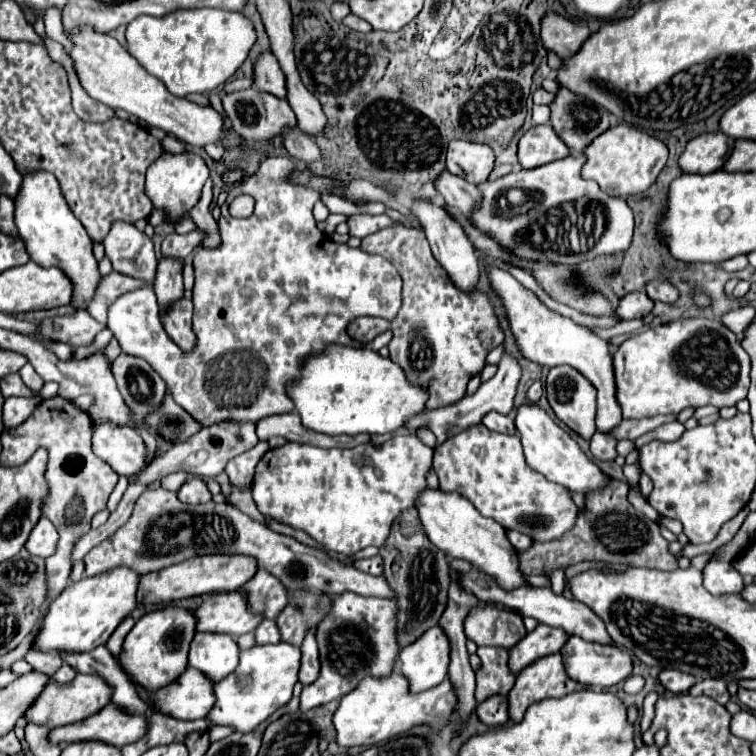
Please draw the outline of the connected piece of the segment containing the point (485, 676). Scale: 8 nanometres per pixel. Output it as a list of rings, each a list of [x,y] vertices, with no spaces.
[[[479,647],[477,655],[481,659],[475,689],[477,703],[485,701],[491,695],[507,695],[515,683],[515,675],[507,671],[507,649]]]

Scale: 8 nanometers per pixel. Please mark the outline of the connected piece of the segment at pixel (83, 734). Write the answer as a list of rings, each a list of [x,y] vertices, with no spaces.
[[[109,703],[95,715],[81,723],[57,727],[49,731],[49,741],[57,747],[65,747],[81,741],[103,741],[107,745],[127,745],[141,739],[147,731],[145,715],[127,715],[117,705]]]

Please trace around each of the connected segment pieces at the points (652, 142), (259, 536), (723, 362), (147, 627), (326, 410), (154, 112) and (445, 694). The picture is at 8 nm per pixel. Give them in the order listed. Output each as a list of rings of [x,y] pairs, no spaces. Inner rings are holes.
[[[621,123],[601,133],[601,137],[597,137],[585,149],[585,155],[587,155],[587,163],[581,175],[585,179],[597,181],[599,187],[609,195],[627,197],[645,191],[657,179],[657,175],[667,163],[667,145],[641,129]]]
[[[155,489],[155,491],[143,491],[135,503],[133,515],[129,517],[129,521],[117,529],[117,533],[113,533],[109,539],[105,539],[103,543],[99,543],[97,547],[93,547],[87,555],[85,555],[85,573],[87,575],[99,575],[117,567],[129,567],[139,575],[151,573],[151,571],[159,571],[165,569],[169,565],[181,563],[185,559],[191,559],[193,555],[209,555],[209,553],[223,553],[223,555],[247,555],[253,557],[257,561],[257,569],[267,569],[271,575],[275,575],[283,587],[287,587],[289,593],[295,593],[299,589],[315,589],[319,593],[343,593],[343,591],[353,591],[357,595],[373,595],[373,597],[385,597],[385,599],[393,599],[397,597],[397,593],[391,589],[391,585],[387,583],[385,577],[373,577],[367,575],[363,571],[357,571],[353,565],[347,565],[343,561],[337,561],[317,549],[311,549],[307,545],[301,545],[297,539],[287,537],[287,535],[279,535],[271,529],[267,529],[265,525],[259,525],[257,521],[253,521],[251,517],[247,517],[243,511],[239,511],[237,507],[227,507],[231,503],[225,503],[217,509],[217,505],[211,501],[209,505],[187,505],[181,503],[177,499],[175,491],[167,491],[167,489]],[[221,513],[221,529],[209,529],[209,527],[217,527],[217,515]]]
[[[689,317],[663,323],[659,327],[637,333],[621,343],[613,355],[615,381],[617,381],[617,401],[623,409],[623,417],[643,419],[653,415],[677,415],[687,407],[731,407],[747,397],[749,389],[749,355],[739,345],[735,333],[727,329],[721,321],[711,321],[703,317]]]
[[[165,607],[145,613],[125,637],[119,661],[131,681],[145,691],[157,691],[163,685],[173,683],[187,669],[189,641],[195,635],[193,613],[177,607]]]
[[[333,347],[325,353],[311,357],[305,365],[301,377],[289,385],[289,397],[295,403],[295,411],[301,415],[301,421],[307,429],[327,435],[357,435],[357,433],[393,433],[403,427],[411,417],[425,411],[429,391],[421,385],[415,385],[407,379],[401,365],[393,363],[389,357],[381,357],[377,351],[365,347]]]
[[[81,27],[81,31],[71,39],[75,43],[71,57],[79,73],[79,81],[93,99],[109,107],[121,107],[129,115],[135,115],[147,125],[163,129],[167,135],[173,135],[193,147],[219,143],[225,151],[245,153],[253,149],[243,137],[233,131],[223,113],[215,111],[211,105],[197,105],[185,97],[175,97],[173,93],[169,93],[169,89],[165,89],[165,85],[157,81],[157,77],[145,73],[145,69],[141,69],[141,65],[127,53],[127,49],[121,47],[119,41],[111,35],[95,33],[89,27]]]
[[[393,673],[387,679],[365,679],[353,693],[343,697],[333,715],[333,725],[337,729],[335,741],[339,747],[371,747],[385,743],[399,733],[407,733],[417,723],[441,727],[453,717],[453,705],[455,695],[447,679],[441,685],[417,695],[409,693],[407,681],[401,673]]]

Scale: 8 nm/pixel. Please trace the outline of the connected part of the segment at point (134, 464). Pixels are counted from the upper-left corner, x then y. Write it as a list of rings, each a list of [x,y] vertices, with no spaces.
[[[111,421],[101,423],[101,425],[93,425],[93,453],[97,457],[101,457],[105,463],[111,465],[111,469],[119,475],[135,475],[141,473],[145,469],[145,443],[141,439],[141,435],[135,429],[129,427],[121,427],[121,425],[113,425]]]

